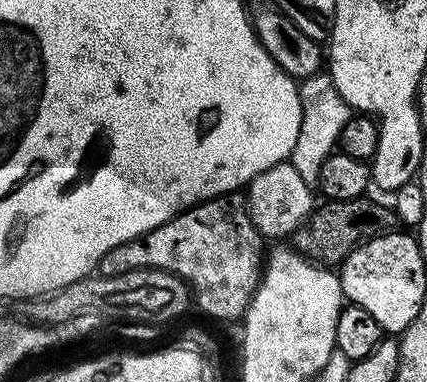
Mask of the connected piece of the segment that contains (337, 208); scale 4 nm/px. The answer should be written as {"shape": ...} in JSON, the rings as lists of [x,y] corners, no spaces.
{"shape":[[[369,198],[322,202],[322,207],[320,204],[293,232],[291,236],[293,250],[311,263],[333,269],[344,263],[345,258],[359,245],[398,230],[399,220],[392,206],[388,202],[376,203],[375,200]]]}

